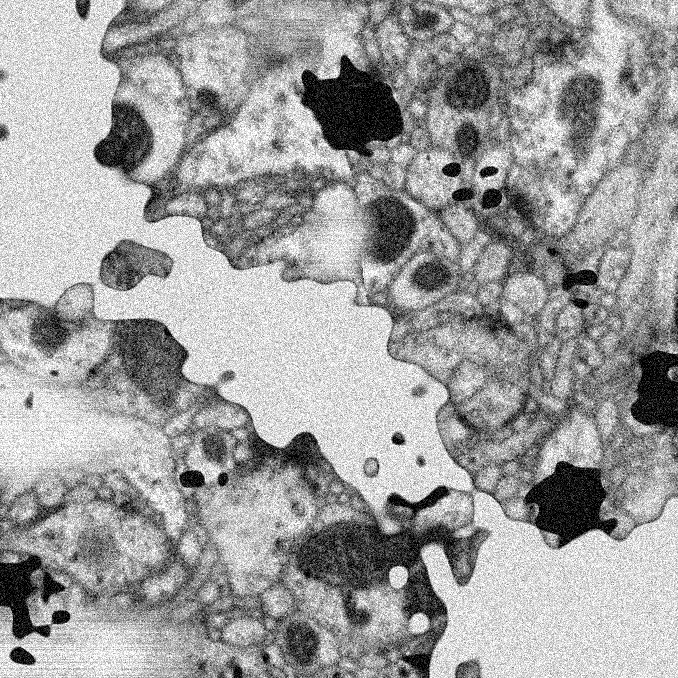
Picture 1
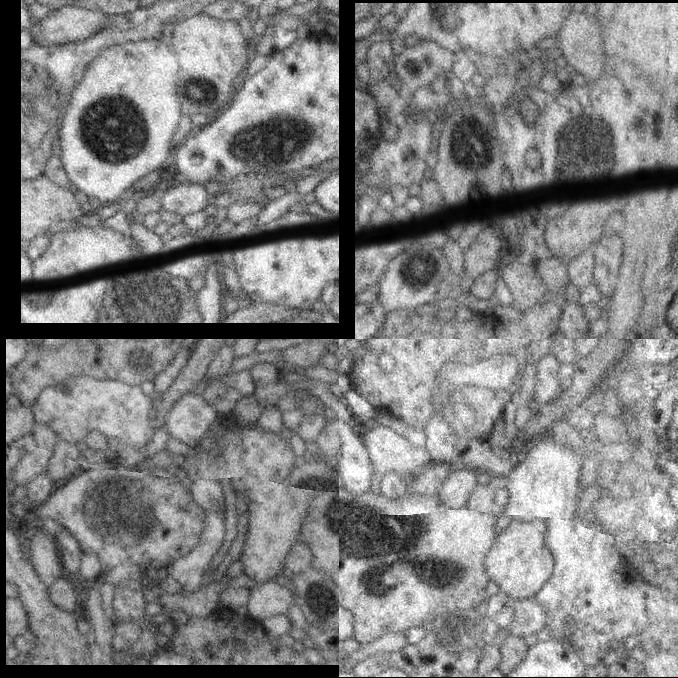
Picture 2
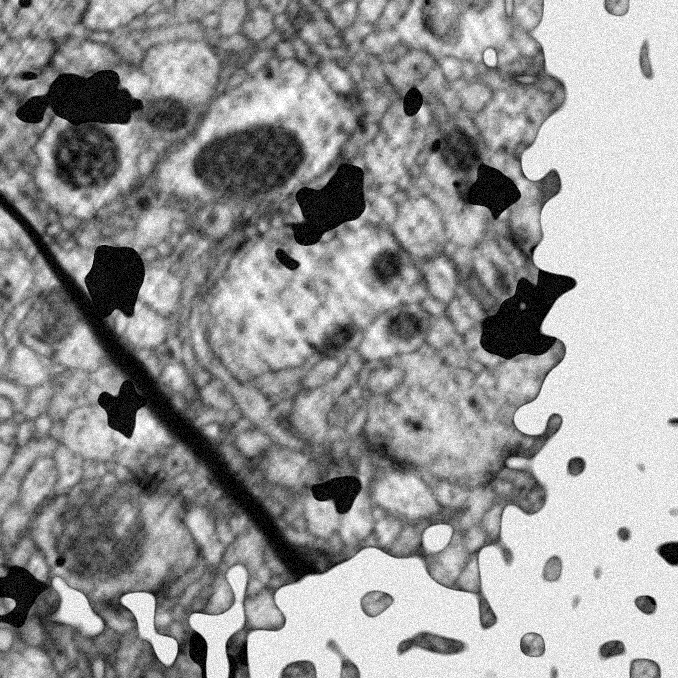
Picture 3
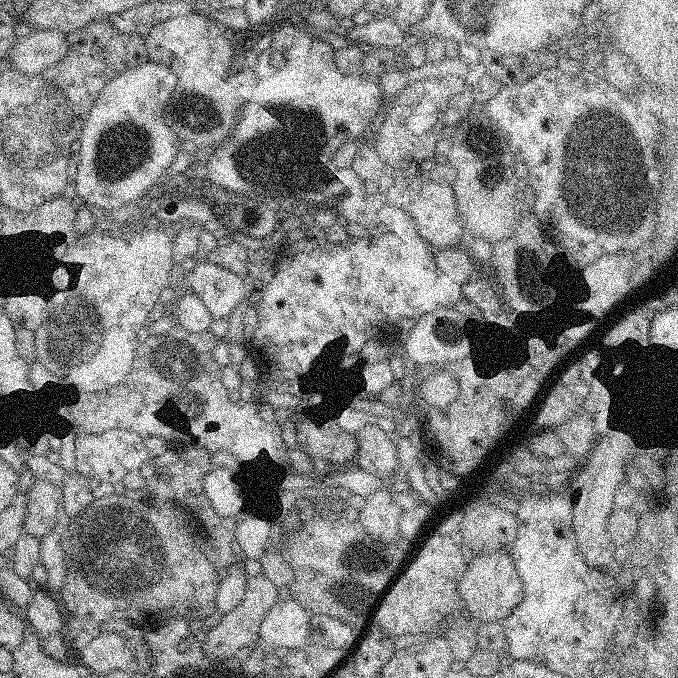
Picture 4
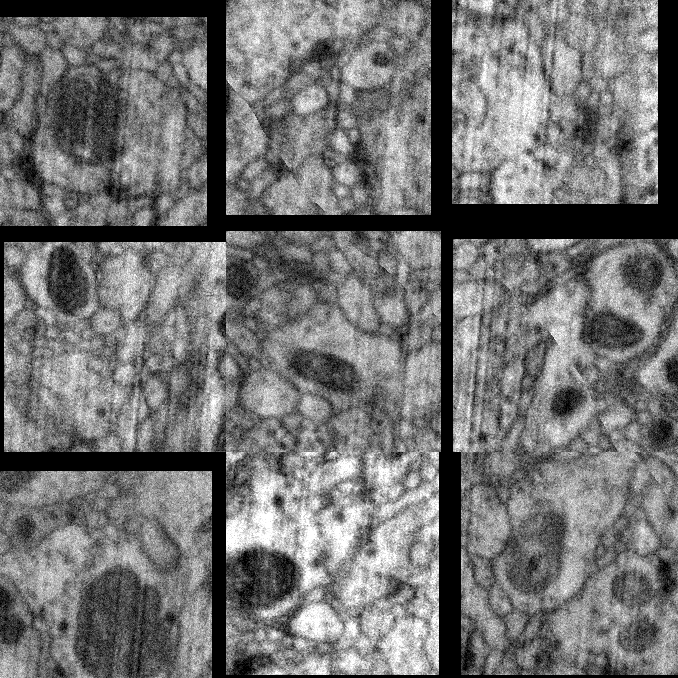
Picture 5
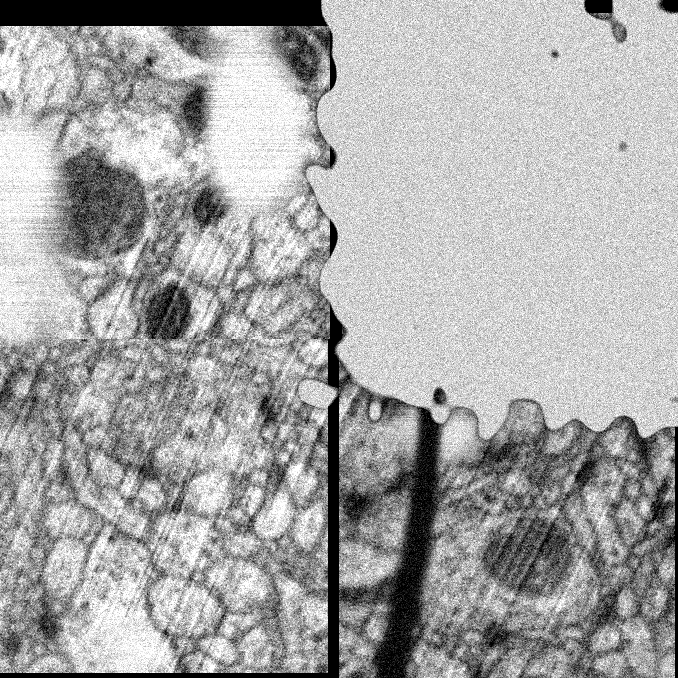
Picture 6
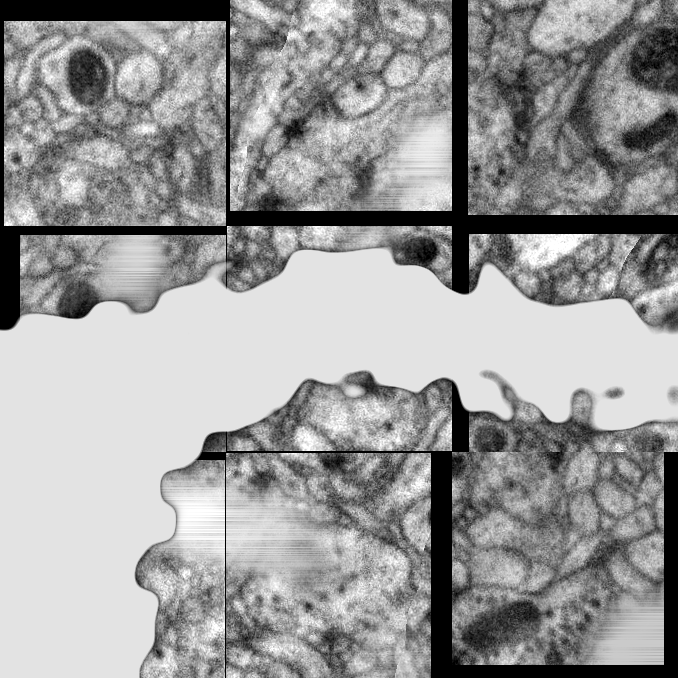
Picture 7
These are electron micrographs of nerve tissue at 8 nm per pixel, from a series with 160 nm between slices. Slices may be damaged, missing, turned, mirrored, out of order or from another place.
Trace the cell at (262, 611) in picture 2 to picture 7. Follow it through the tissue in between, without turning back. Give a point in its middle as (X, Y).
(486, 568)

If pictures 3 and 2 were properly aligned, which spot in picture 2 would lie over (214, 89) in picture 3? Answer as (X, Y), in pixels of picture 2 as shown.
(237, 73)

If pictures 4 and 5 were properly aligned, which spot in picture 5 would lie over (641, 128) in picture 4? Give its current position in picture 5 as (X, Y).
(157, 576)

